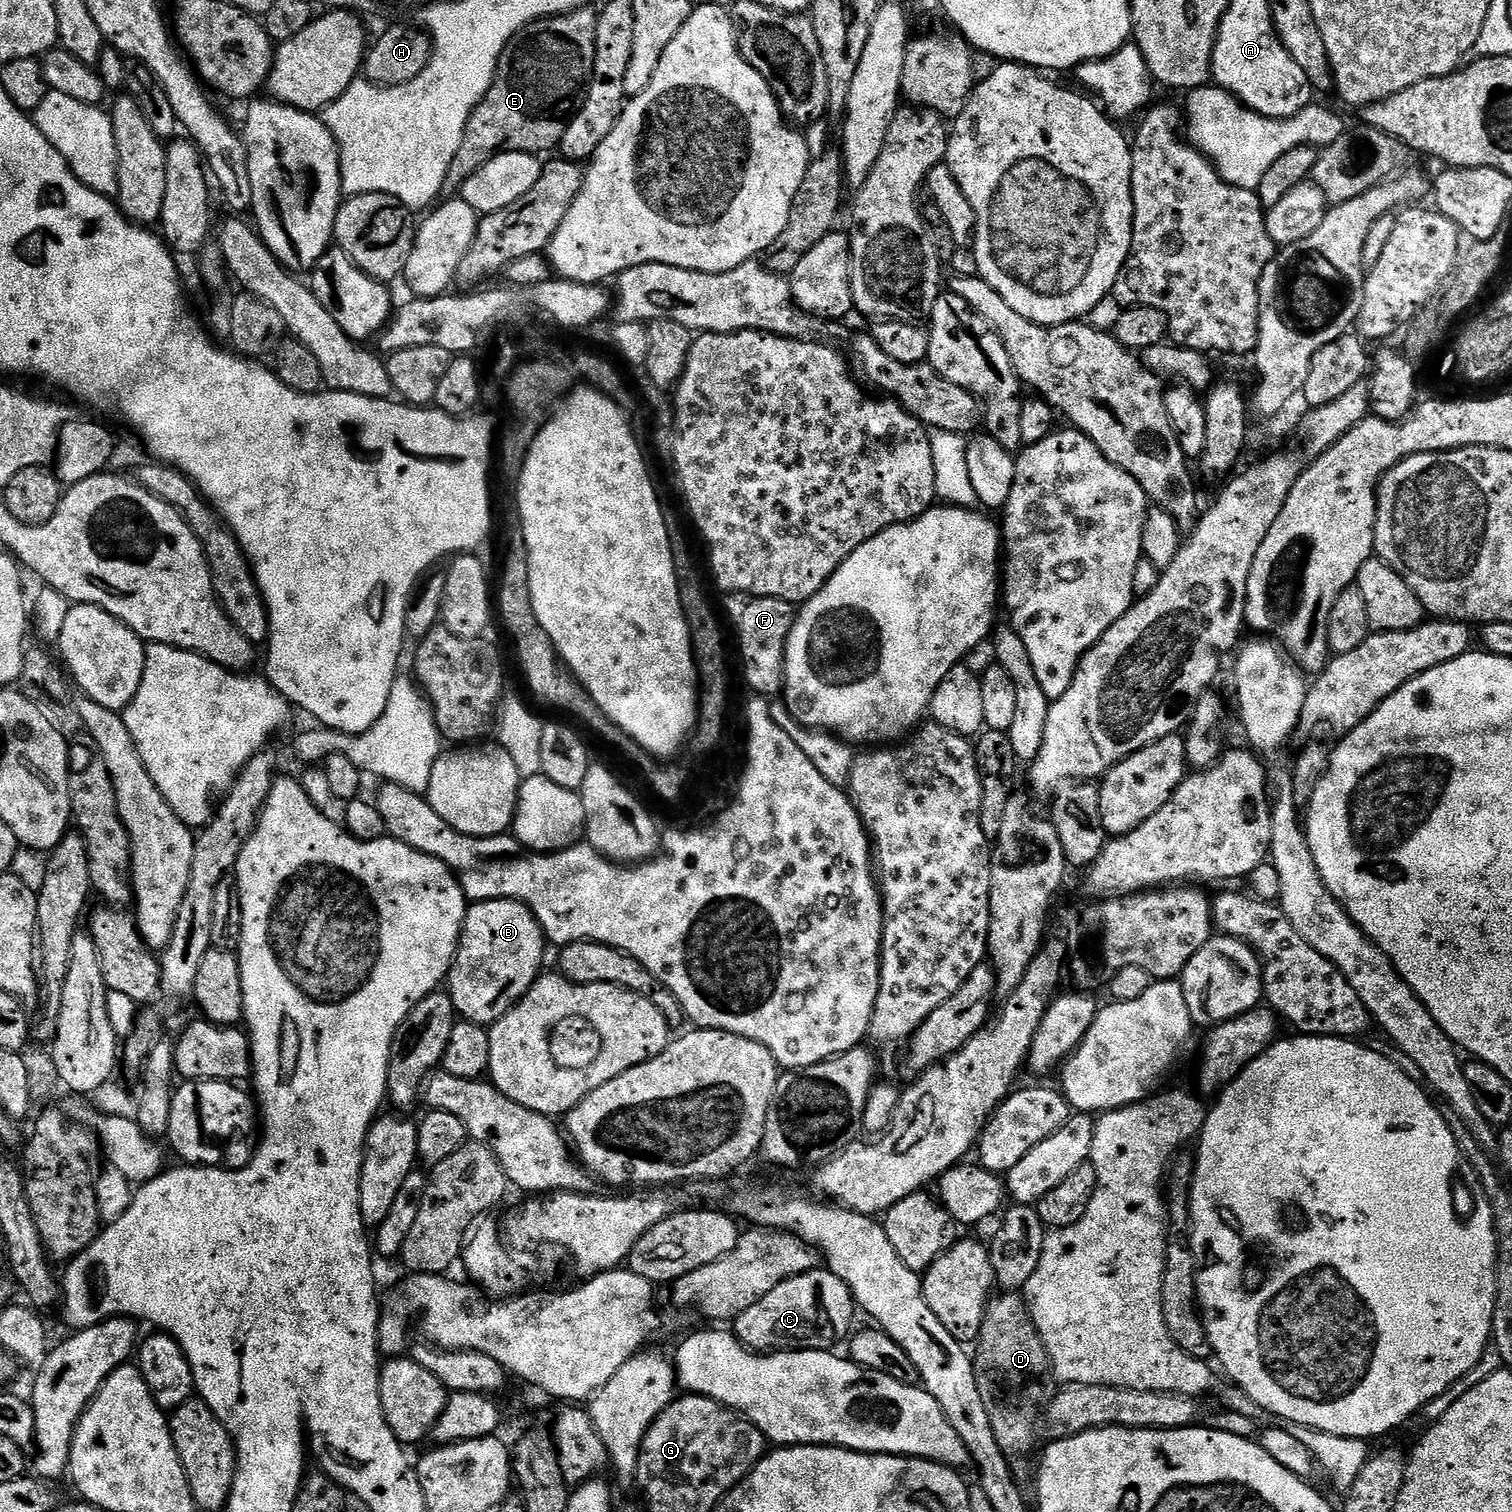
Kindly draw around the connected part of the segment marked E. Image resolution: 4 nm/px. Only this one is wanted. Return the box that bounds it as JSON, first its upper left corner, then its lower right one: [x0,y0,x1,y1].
[444,6,597,190]

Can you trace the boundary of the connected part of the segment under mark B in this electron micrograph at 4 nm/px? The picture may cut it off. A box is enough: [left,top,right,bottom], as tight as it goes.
[446,900,546,1026]

